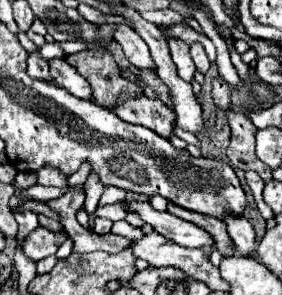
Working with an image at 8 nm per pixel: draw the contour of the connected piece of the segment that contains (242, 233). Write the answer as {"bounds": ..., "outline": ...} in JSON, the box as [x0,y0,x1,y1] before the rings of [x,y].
{"bounds":[225,216,257,258],"outline":[[[227,216],[225,218],[227,224],[227,232],[235,242],[237,254],[245,256],[245,258],[255,258],[257,256],[257,246],[255,246],[255,232],[253,226],[247,222],[247,218],[243,216]]]}

